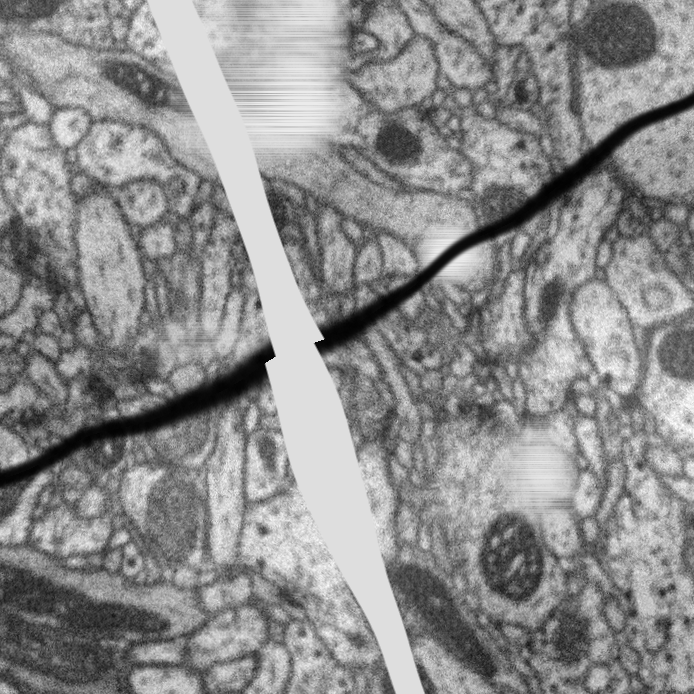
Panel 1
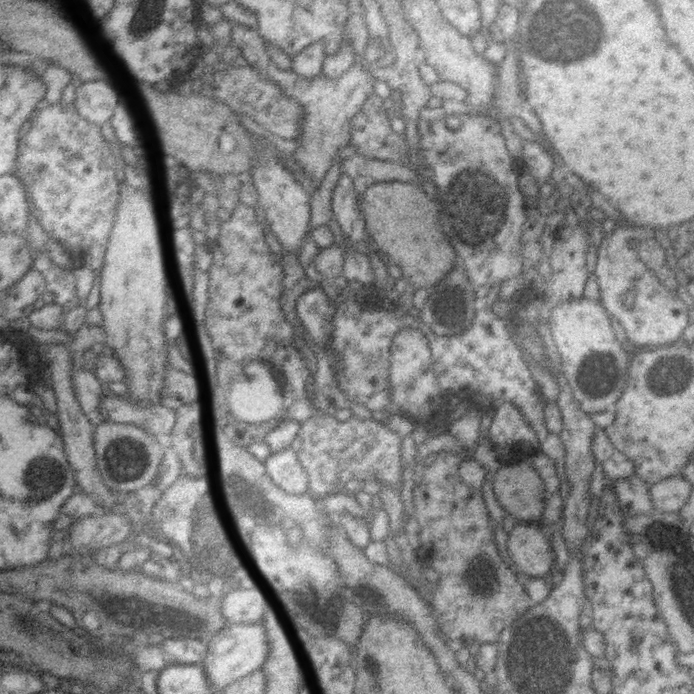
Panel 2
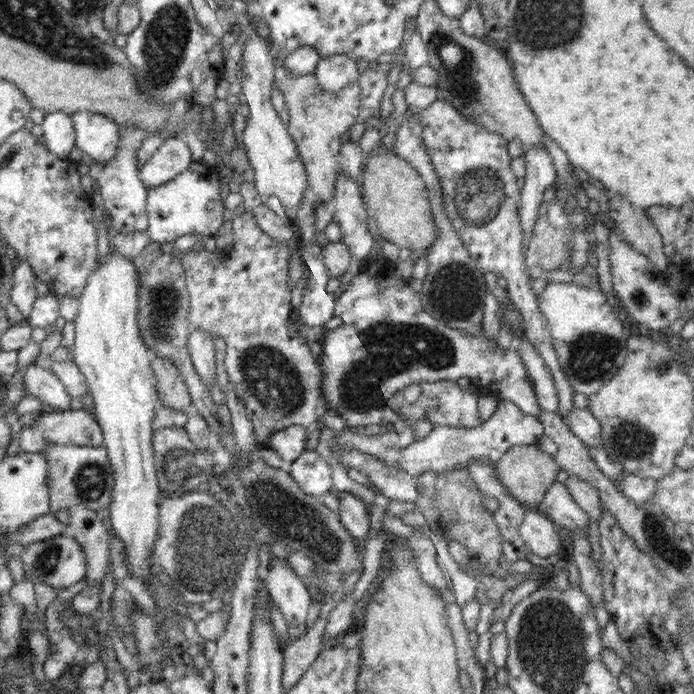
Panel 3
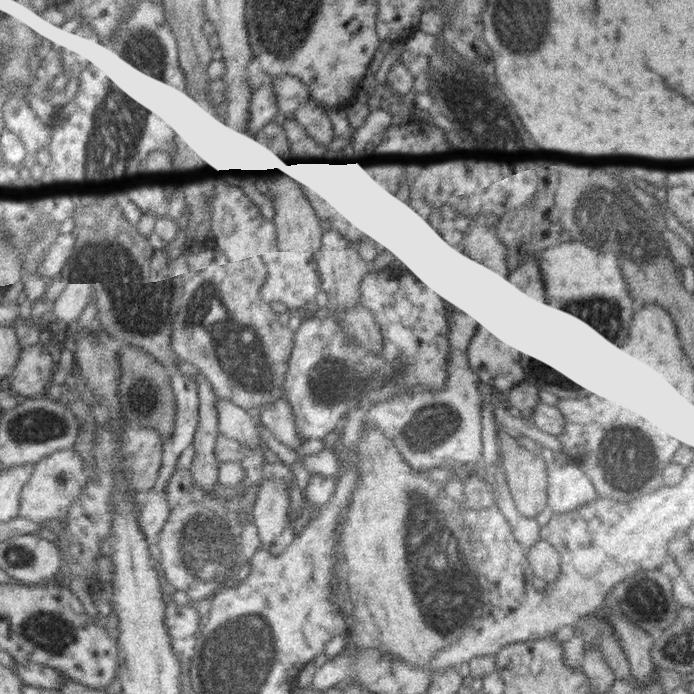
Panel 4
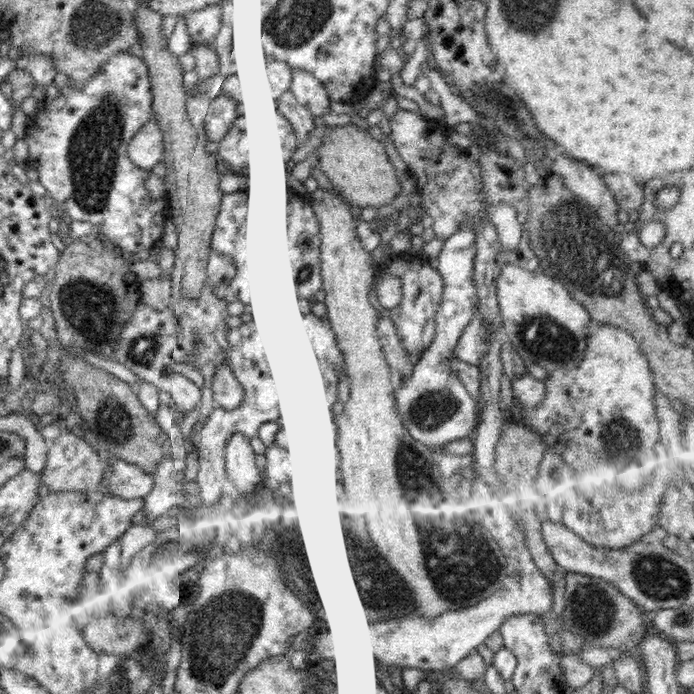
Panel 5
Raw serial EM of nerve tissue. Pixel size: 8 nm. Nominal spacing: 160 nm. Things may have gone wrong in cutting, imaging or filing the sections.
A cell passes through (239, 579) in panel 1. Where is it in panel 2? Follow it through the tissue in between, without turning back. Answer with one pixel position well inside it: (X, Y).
(240, 606)

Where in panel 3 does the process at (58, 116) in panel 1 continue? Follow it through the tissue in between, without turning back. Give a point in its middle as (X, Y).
(59, 134)

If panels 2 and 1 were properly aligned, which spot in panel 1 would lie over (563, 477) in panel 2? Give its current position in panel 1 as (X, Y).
(583, 457)

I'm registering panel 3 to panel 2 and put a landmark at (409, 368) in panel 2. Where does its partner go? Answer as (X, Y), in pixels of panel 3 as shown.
(417, 352)

